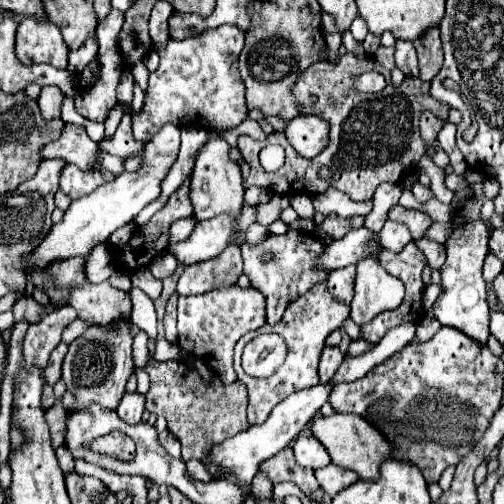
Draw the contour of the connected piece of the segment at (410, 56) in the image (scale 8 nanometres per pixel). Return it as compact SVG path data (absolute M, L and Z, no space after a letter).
M397 40L395 46L395 66L407 76L407 78L417 78L419 68L417 68L417 54L411 42Z

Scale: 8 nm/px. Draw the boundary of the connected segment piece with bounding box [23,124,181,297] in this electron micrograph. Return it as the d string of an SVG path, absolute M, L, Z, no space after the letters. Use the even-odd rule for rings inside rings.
M165 124L147 144L145 152L141 154L145 164L139 172L123 172L113 182L101 184L95 192L73 200L67 212L63 214L63 220L59 224L53 224L49 234L43 238L43 242L27 256L25 260L25 276L27 284L26 297L32 296L34 284L31 282L31 272L47 268L53 262L75 258L75 256L87 256L97 244L107 242L107 238L121 226L125 226L129 220L133 220L149 202L153 202L161 194L161 180L173 166L179 154L179 128L173 124ZM57 248L57 250L55 250Z

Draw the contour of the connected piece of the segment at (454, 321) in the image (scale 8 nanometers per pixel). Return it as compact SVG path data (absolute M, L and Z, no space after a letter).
M481 220L459 224L445 242L447 260L441 268L441 296L433 304L433 314L443 326L451 326L471 336L479 344L487 344L489 338L489 304L487 304L487 284L481 276L483 262L487 256L487 242L491 238L491 228Z

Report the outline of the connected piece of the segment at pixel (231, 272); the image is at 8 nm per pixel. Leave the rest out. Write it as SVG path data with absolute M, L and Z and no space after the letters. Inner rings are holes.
M231 244L219 256L201 262L199 266L187 266L179 278L177 294L203 294L215 288L229 288L237 284L237 278L243 274L243 258L239 244Z

